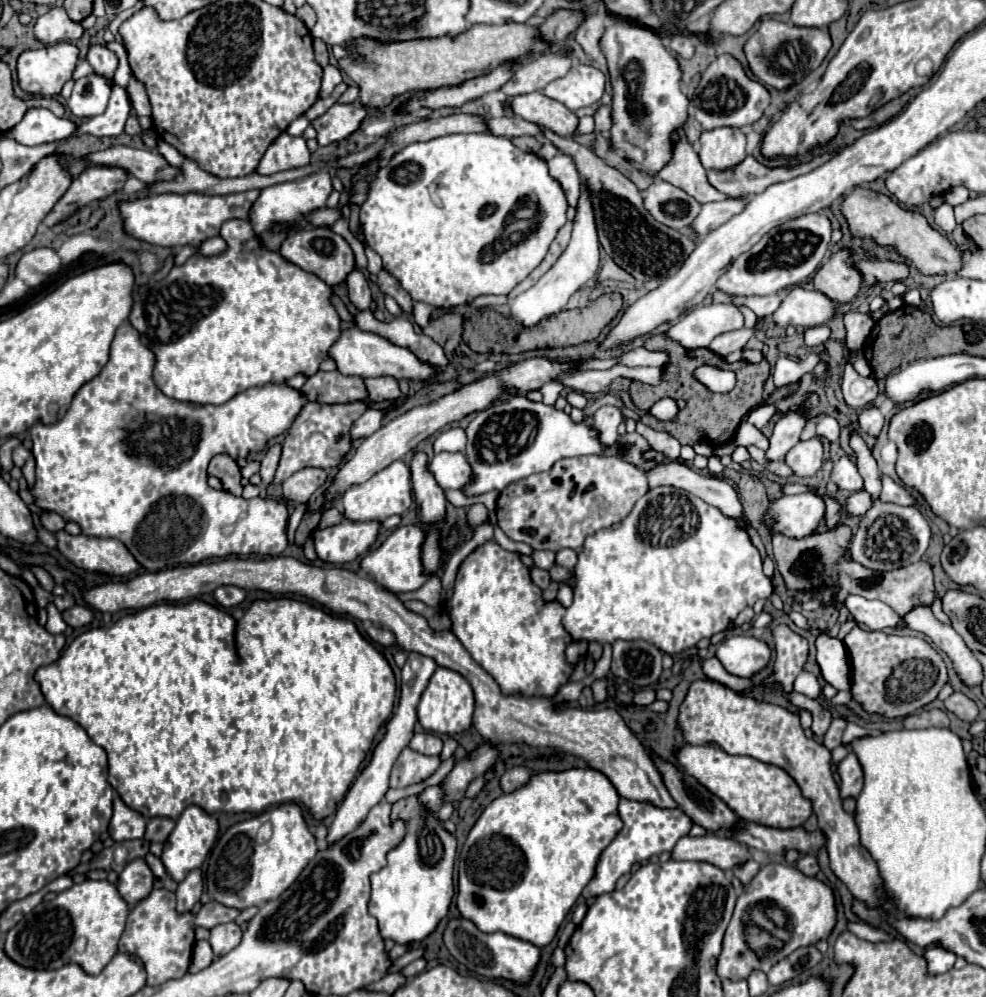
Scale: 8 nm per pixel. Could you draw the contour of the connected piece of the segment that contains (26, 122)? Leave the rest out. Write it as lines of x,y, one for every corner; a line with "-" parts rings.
30,109
24,119
10,131
2,133
6,139
14,139
20,145
42,145
58,139
66,139
76,125
68,119
60,119
48,109

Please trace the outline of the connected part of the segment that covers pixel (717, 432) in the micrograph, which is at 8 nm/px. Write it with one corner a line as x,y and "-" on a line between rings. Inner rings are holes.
656,333
654,335
654,343
646,343
646,349
666,349
670,351
670,361
664,367
664,377
662,383
658,387
652,385
644,385
634,381
630,385
630,397
634,401
634,405
638,409
650,409
658,399
662,397
674,397
674,399
684,399
686,407
684,413
680,411
678,417
674,421
658,421
658,419
644,419
646,425
650,425
656,431
666,431
672,437
678,435
678,441
682,445
694,445
694,441
698,439
698,435
704,437
704,441
718,445
724,443
728,439
734,437
740,421
756,407
762,403
762,389
764,389
764,381
768,377
766,369
760,371
760,367
754,371
752,365
748,365
746,361
738,361
738,363
726,363
722,357
718,357
716,353
712,353
710,349
682,349
682,345
678,345
674,339
670,339
664,333
-
702,365
712,365
712,367
722,367
726,371
734,371
736,373
736,387
728,393
712,393
708,387
704,387
696,377
694,371

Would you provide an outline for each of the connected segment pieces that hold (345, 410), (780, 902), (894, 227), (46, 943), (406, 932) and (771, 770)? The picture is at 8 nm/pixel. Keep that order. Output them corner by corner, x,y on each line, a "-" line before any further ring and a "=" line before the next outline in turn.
378,377
378,379
364,379
368,397
364,401
352,401
352,403
340,403
340,405
322,405
322,403
306,403
302,411
296,415
292,427
286,433
286,439
282,443
282,459
274,475
274,485
284,483
290,475
294,475
300,469
306,467
322,467
322,469
332,469
342,463
342,459
350,453
352,449
352,437
350,437
350,427
352,423
366,411
370,409
372,403
380,403
392,397
400,397
402,391
398,387
398,381
392,377
=
768,863
758,871
750,885
744,887
744,893
736,901
716,971
722,979
730,981
748,979
754,969
768,973
772,965
782,957
788,957
794,949
828,939
836,925
836,917
836,899
826,883
816,877
806,877
796,867
=
852,189
842,203
842,213
850,225
852,235
872,237
878,245
892,247
896,253
906,257
924,275
958,275
964,265
964,251
942,231
928,225
926,217
918,211
904,209
898,201
888,195
874,193
872,189
=
84,881
78,885
72,885
70,889
56,895
52,901
42,901
36,905
28,915
22,917
8,933
4,943
4,953
18,965
30,967
30,969
58,969
68,963
78,963
86,973
98,975
110,959
118,953
118,941
122,935
122,929
126,925
128,917
128,903
120,897
116,885
110,881
=
408,795
396,801
392,805
390,817
404,821
406,835
398,847
388,851
388,865
370,877
370,915
378,919
384,939
394,939
396,943
422,941
448,913
450,901
454,897
452,875
456,859
456,837
438,821
436,813
428,811
418,795
=
684,745
678,753
678,761
686,773
718,795
740,819
778,829
792,829
800,827
812,815
812,801
802,795
796,781
782,767
762,763
754,757
728,755
718,749
718,745

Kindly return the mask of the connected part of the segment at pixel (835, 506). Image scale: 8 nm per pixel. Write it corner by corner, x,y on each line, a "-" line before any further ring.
825,496
824,502
826,504
826,525
829,528
834,527
844,513
843,505
833,497

